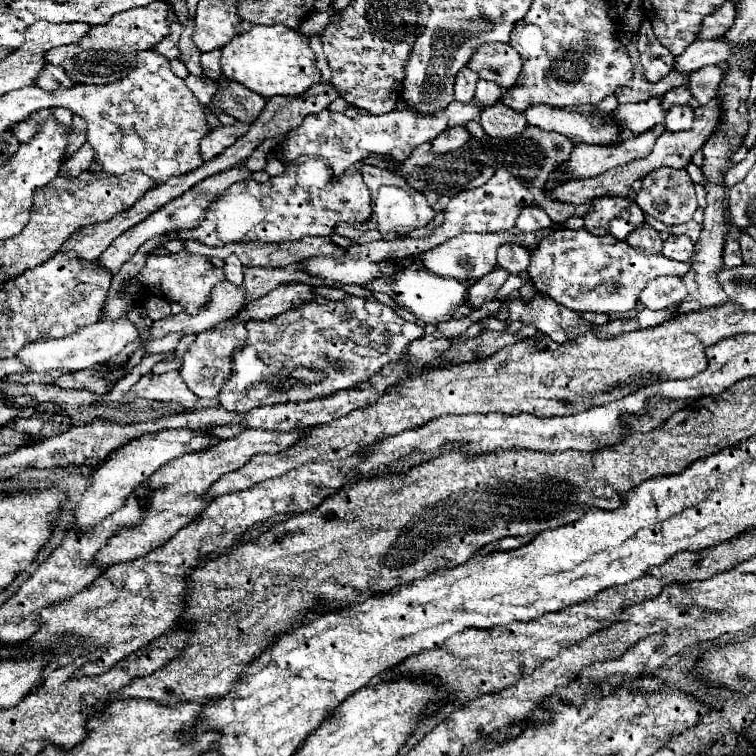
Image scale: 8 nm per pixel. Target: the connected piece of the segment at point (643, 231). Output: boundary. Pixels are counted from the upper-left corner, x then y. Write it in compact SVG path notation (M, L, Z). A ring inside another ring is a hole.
M642 222L628 238L626 242L634 248L640 248L644 252L662 252L662 238L660 238L660 232L654 230L650 224Z

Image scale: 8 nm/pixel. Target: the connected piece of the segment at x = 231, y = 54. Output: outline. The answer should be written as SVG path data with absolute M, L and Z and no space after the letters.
M278 24L252 26L252 30L234 36L234 40L222 48L222 74L266 100L272 96L298 96L320 82L316 54L308 46L308 38Z

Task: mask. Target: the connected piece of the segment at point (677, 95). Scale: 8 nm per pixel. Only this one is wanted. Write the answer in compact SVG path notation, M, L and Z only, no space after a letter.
M682 86L682 88L672 88L666 92L666 98L664 98L664 110L670 110L674 104L688 104L690 100L690 90L688 86Z

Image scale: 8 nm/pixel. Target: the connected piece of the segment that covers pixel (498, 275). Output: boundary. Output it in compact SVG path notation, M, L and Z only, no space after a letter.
M494 268L488 276L476 280L476 284L468 290L468 302L472 304L472 308L480 308L482 304L494 300L498 288L506 282L510 274L502 272L502 268Z

